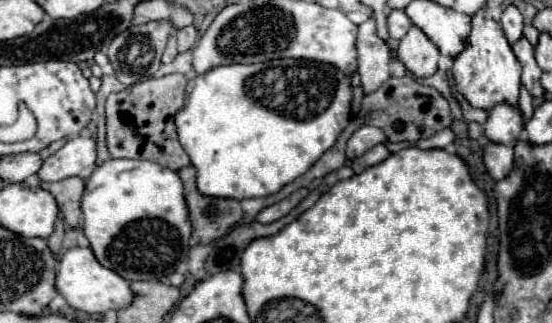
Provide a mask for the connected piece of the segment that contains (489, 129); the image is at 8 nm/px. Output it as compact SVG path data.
M496 105L484 123L484 135L490 143L512 145L518 141L524 131L524 121L520 109L512 109L510 105Z

